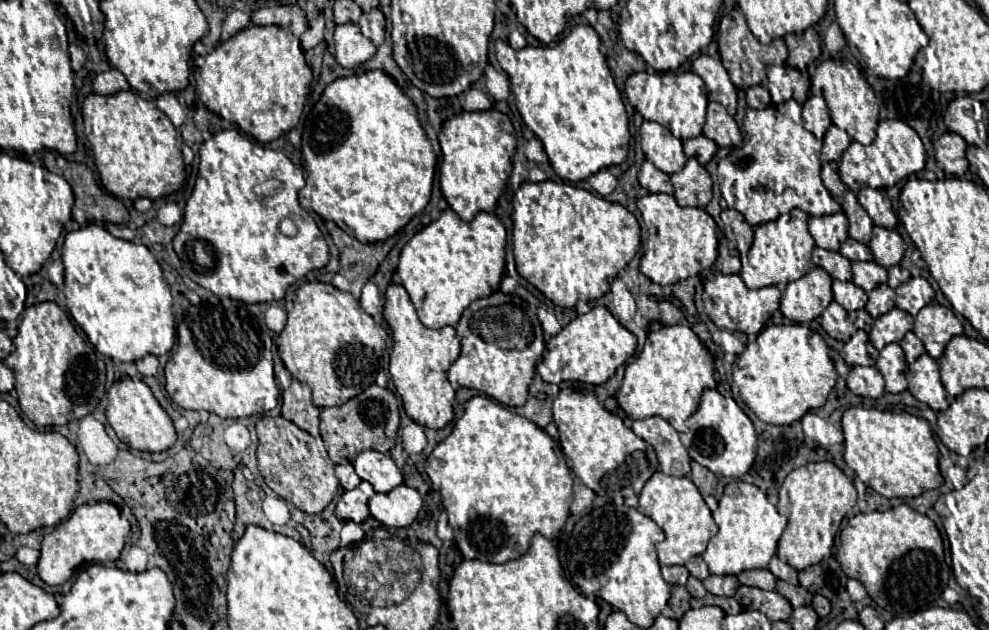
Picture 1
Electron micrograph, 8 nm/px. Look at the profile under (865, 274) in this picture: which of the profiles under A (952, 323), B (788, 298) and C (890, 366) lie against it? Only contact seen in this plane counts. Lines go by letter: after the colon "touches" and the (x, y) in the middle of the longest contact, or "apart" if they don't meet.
A: apart
B: apart
C: apart

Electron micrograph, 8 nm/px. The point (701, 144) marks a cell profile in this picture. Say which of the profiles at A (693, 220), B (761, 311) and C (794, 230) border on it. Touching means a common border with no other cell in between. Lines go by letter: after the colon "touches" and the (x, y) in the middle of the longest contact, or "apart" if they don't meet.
A: apart
B: apart
C: apart

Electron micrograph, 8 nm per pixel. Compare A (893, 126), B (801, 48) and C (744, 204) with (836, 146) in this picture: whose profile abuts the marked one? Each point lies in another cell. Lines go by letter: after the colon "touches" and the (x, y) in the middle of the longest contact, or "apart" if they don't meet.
A: touches (845, 150)
B: apart
C: touches (819, 151)

